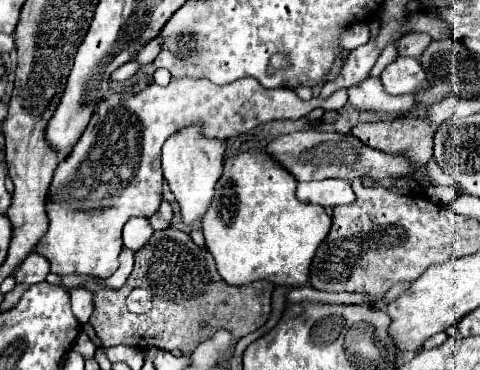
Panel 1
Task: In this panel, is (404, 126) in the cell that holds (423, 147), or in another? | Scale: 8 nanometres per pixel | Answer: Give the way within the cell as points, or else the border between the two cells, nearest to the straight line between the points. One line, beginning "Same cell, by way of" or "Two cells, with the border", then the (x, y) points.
Same cell, by way of (416, 134)

